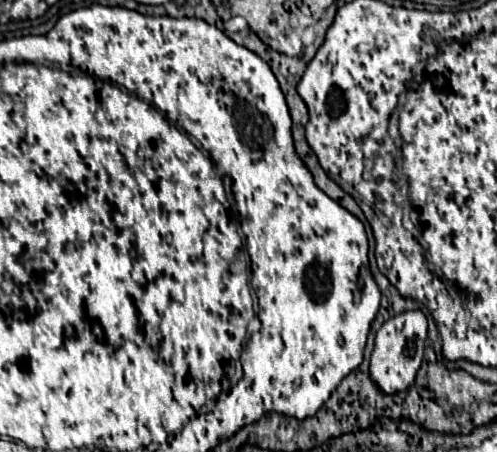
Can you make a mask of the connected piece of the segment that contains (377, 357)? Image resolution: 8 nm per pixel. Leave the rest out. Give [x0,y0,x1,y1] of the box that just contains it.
[370,311,426,395]

